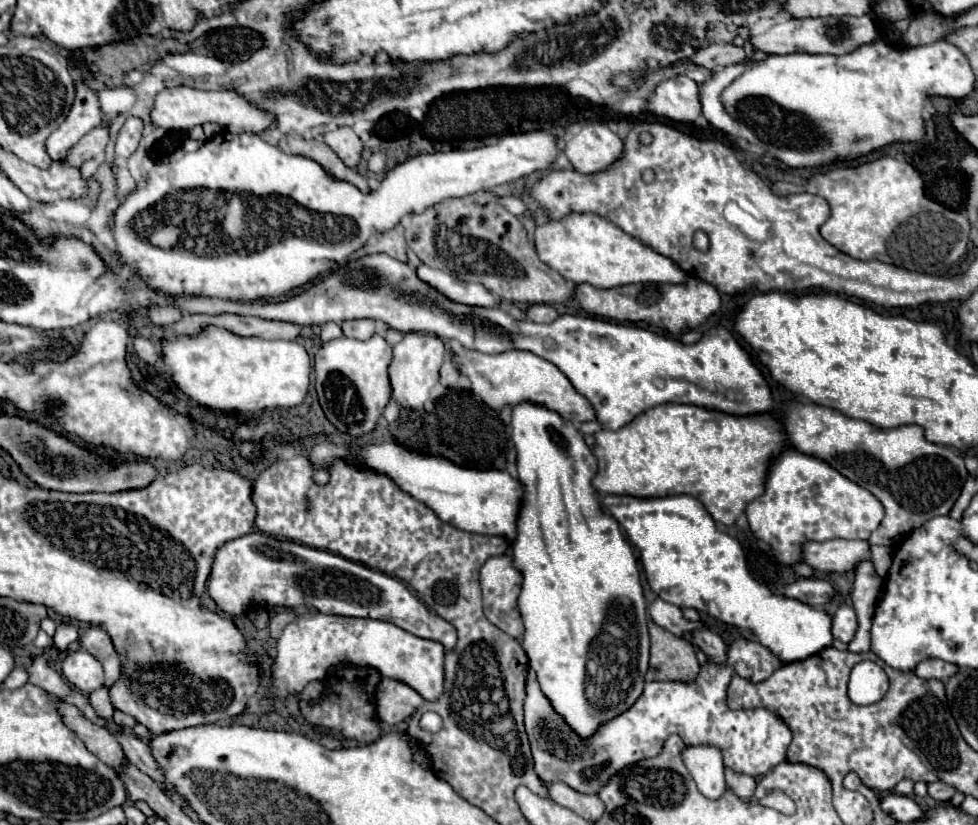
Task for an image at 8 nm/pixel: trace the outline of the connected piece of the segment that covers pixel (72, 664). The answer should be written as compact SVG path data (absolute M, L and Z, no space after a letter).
M83 649L69 653L63 659L61 669L63 669L63 677L67 679L67 683L73 685L81 693L91 693L91 691L103 687L101 663Z

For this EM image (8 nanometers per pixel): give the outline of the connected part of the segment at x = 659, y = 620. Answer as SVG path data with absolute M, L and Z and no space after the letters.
M655 599L655 601L651 603L649 615L651 615L651 619L653 619L659 627L663 627L663 629L667 629L667 631L673 631L673 633L679 635L679 637L683 637L685 631L693 631L693 629L697 627L695 623L689 623L689 621L681 615L681 609L679 609L679 607L675 607L675 605L671 605L671 603L663 601L663 599Z

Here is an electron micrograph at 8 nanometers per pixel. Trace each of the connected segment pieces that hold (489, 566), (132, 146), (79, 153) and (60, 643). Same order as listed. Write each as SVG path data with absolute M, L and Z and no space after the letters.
M501 555L501 557L491 557L485 561L485 565L481 567L481 589L483 589L483 611L485 617L497 625L501 631L505 631L507 635L521 639L523 637L523 621L517 609L517 597L521 591L521 583L523 583L523 575L521 571L513 565L513 557Z
M127 117L127 121L123 123L117 141L115 141L115 151L121 157L131 157L139 145L143 133L143 121L139 117Z
M109 125L95 127L85 137L81 137L81 141L69 151L69 155L65 157L65 163L73 167L81 167L85 161L103 153L107 141L109 141Z
M61 623L61 625L57 625L53 641L55 641L55 647L59 651L65 651L67 645L73 643L73 641L77 641L77 639L79 639L79 631L77 631L77 627L73 623Z

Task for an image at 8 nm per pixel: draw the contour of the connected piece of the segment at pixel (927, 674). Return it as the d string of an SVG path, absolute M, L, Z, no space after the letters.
M925 659L923 663L919 663L915 667L915 673L919 677L923 677L923 679L939 679L939 681L949 679L957 671L959 669L953 663L947 663L947 661L941 661L941 659Z

